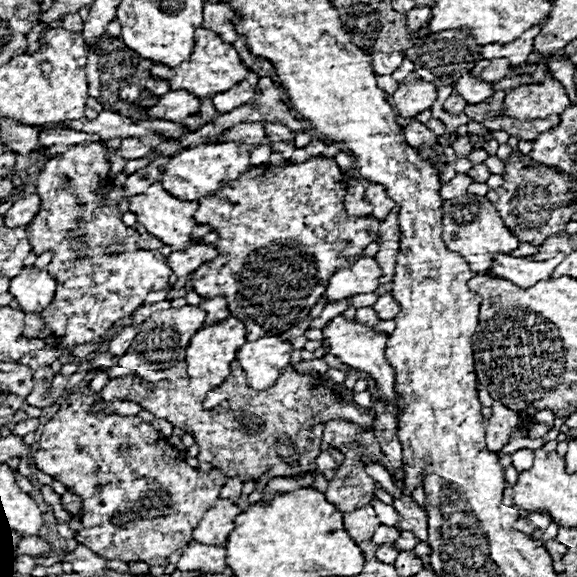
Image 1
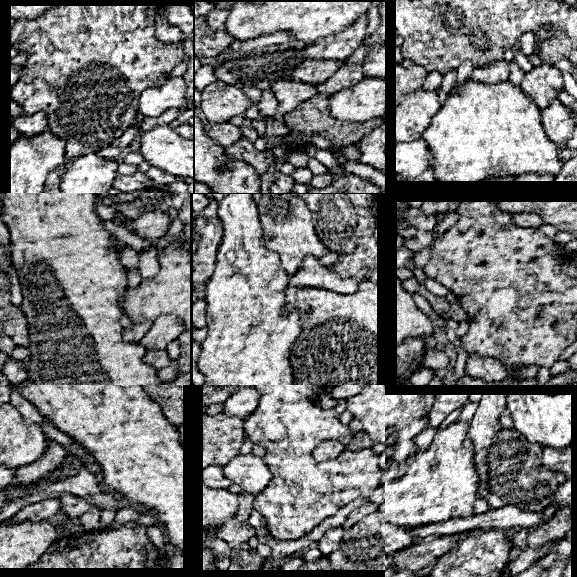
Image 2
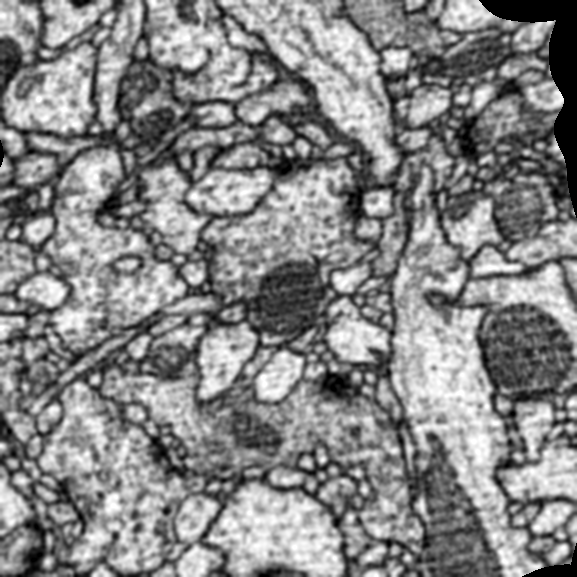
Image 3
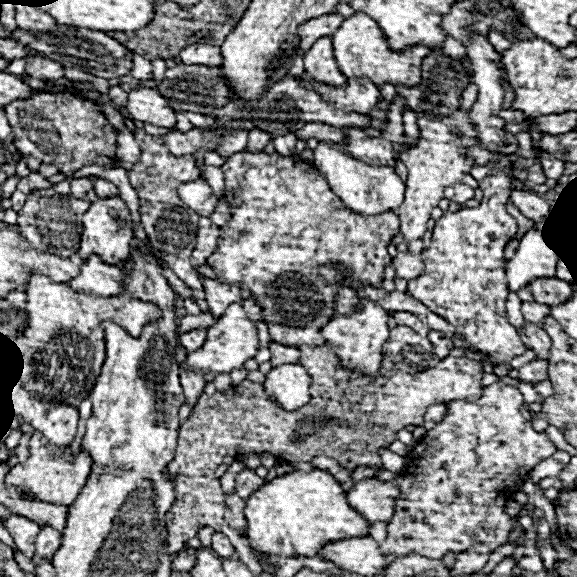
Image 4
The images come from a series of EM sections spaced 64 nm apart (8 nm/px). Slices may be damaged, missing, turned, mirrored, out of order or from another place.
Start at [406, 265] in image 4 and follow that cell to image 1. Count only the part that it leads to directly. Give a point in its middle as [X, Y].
[183, 263]

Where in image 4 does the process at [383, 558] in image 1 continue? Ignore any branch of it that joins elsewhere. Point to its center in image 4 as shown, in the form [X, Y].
[185, 561]

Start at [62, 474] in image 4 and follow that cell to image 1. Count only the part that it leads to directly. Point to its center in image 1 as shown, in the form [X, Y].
[568, 497]

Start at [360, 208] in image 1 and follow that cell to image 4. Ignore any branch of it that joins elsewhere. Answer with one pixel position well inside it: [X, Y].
[206, 235]

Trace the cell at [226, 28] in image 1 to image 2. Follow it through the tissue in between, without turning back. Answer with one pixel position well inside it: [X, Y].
[26, 408]

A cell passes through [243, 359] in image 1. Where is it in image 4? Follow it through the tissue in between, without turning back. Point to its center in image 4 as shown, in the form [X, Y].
[288, 385]

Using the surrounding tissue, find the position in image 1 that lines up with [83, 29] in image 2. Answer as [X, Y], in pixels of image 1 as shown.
[265, 211]

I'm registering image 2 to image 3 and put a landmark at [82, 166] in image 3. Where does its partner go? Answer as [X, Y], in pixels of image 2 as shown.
[460, 546]

